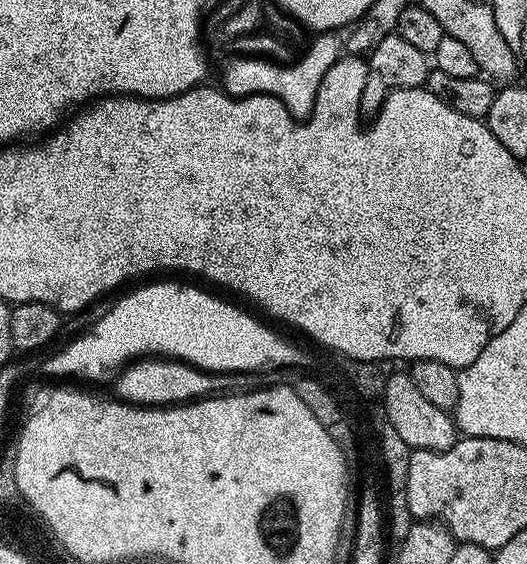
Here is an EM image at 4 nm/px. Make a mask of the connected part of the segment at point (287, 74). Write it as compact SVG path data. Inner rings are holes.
M323 32L315 36L300 58L291 65L274 65L268 61L254 60L251 62L230 63L226 72L221 74L223 92L229 97L273 96L278 98L290 111L295 121L301 123L312 116L314 103L317 101L318 87L325 78L326 71L340 60L338 55L338 41L332 37L325 37Z

